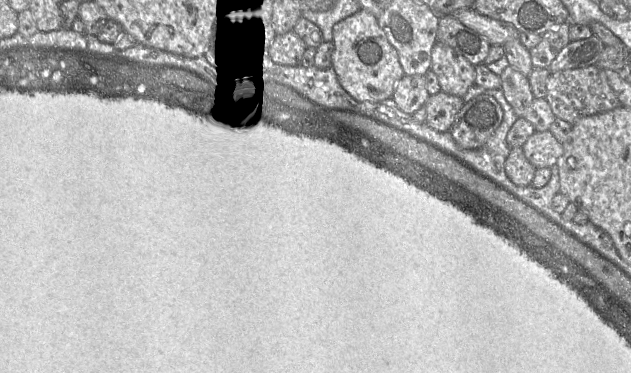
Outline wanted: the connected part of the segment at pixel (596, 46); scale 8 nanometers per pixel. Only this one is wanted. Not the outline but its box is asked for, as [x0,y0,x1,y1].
[548,36,604,73]

